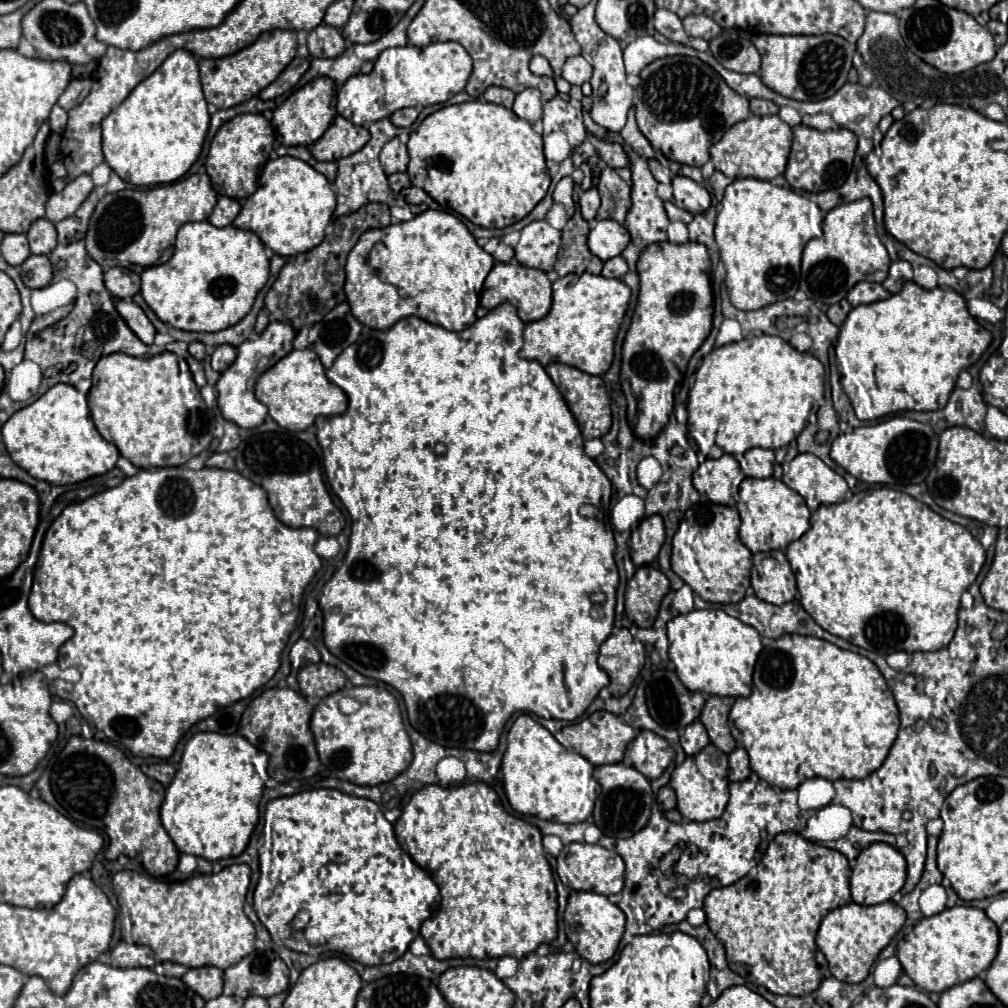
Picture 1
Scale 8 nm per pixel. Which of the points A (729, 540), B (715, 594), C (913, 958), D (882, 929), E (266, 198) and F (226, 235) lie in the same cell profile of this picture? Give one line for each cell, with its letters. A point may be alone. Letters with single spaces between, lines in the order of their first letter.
A B
C
D
E
F

